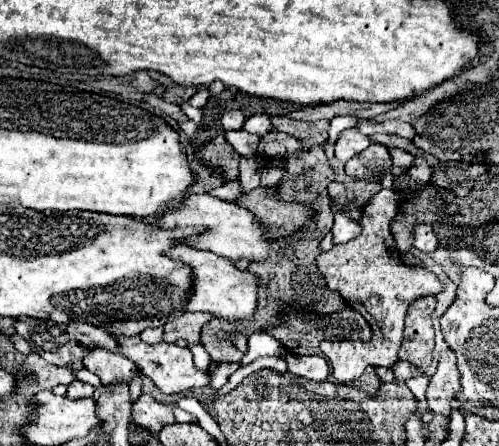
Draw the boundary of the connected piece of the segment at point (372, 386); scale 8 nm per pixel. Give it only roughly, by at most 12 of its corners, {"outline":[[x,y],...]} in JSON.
{"outline":[[368,366],[354,388],[376,394],[382,382],[374,366]]}

